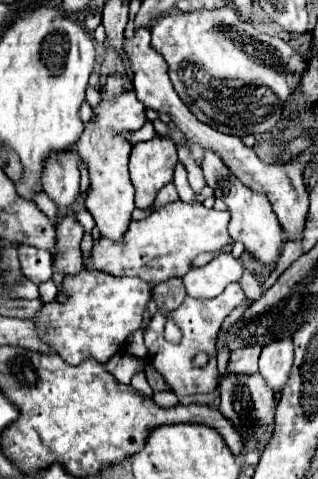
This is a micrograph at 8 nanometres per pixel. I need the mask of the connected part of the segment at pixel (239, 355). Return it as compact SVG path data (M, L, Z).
M259 345L243 347L231 353L229 365L227 365L227 375L251 375L257 371L257 359L259 359Z

